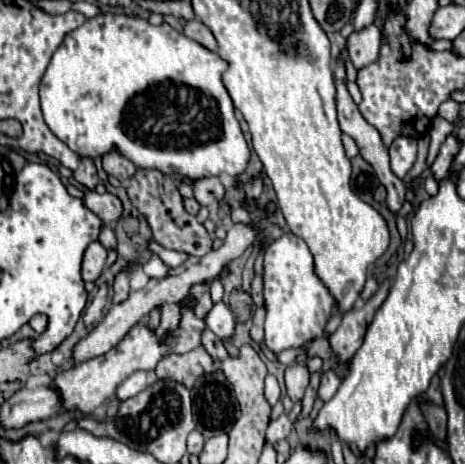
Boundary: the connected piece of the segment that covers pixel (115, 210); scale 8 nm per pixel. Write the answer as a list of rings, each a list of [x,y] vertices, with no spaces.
[[[85,191],[83,205],[87,209],[91,209],[105,225],[109,225],[121,217],[121,201],[111,193],[99,195],[97,191]]]

